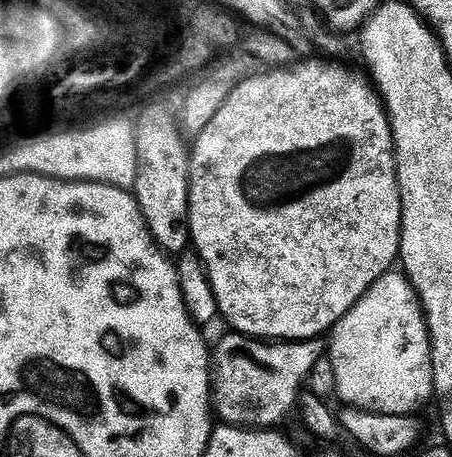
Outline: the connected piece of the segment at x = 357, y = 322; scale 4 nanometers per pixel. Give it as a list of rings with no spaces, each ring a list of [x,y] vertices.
[[[391,272],[383,276],[380,280],[376,280],[376,284],[372,284],[368,288],[366,295],[332,327],[328,334],[329,338],[328,361],[334,369],[334,375],[336,376],[336,394],[337,397],[340,396],[344,401],[350,402],[346,404],[349,404],[351,407],[361,408],[375,414],[401,414],[403,416],[410,416],[415,413],[414,409],[421,402],[426,402],[429,398],[432,398],[434,394],[434,364],[430,361],[430,327],[426,325],[426,315],[418,297],[418,291],[412,285],[410,279],[406,277],[405,273]]]

